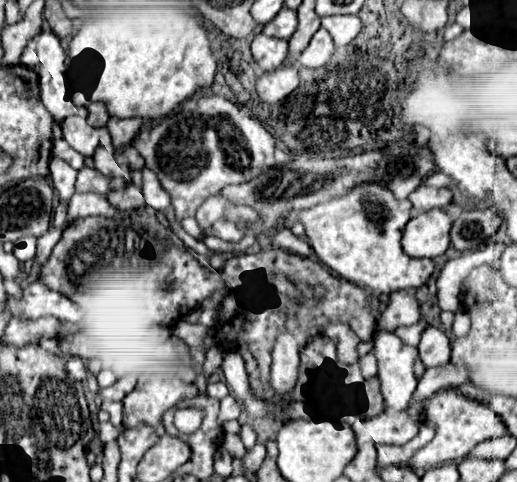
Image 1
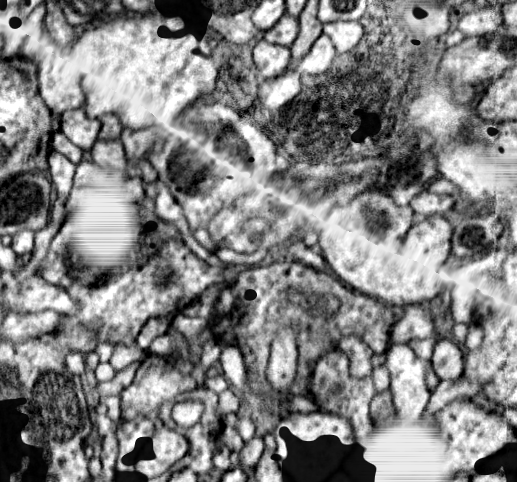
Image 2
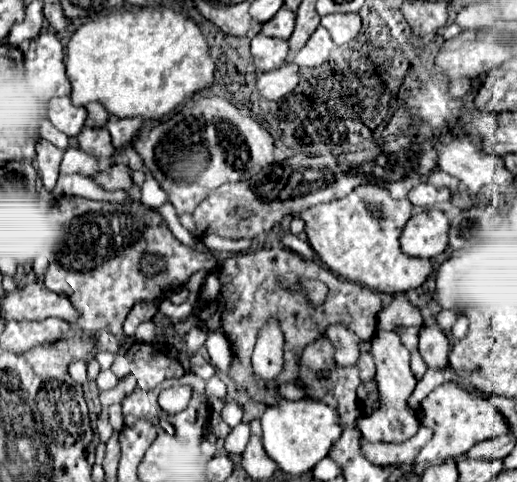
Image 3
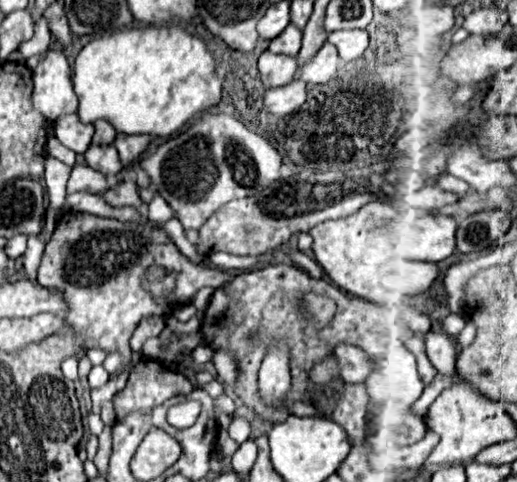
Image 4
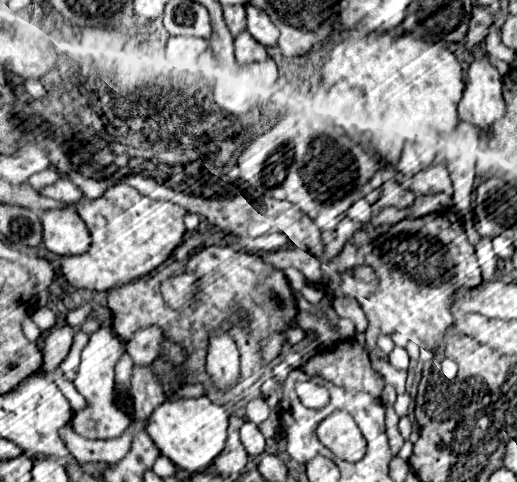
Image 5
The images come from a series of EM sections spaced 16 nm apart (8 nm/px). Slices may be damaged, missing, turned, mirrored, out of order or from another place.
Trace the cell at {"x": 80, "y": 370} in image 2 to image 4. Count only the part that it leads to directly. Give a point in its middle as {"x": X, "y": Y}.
{"x": 70, "y": 369}

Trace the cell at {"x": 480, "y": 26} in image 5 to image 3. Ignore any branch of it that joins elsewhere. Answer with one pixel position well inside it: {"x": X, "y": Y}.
{"x": 55, "y": 16}

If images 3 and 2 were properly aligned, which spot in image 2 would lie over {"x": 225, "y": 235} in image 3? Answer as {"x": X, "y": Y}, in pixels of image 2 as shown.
{"x": 239, "y": 248}

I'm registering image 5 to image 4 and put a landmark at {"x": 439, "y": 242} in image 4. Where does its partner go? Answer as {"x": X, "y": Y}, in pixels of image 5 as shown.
{"x": 58, "y": 235}

